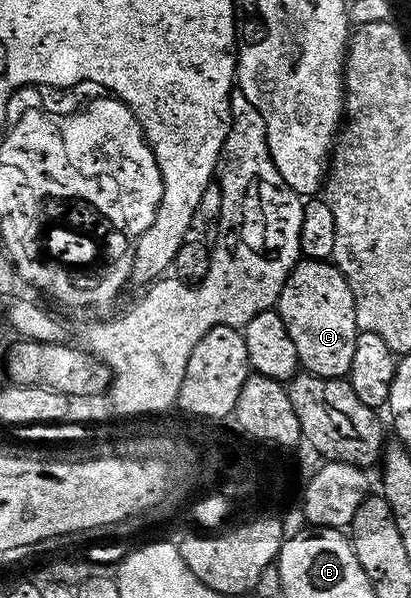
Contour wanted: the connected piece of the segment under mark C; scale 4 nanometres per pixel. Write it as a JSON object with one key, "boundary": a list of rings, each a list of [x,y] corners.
{"boundary":[[[303,261],[287,280],[277,310],[297,345],[300,364],[318,379],[346,380],[352,374],[361,334],[355,294],[339,268],[327,261]]]}

